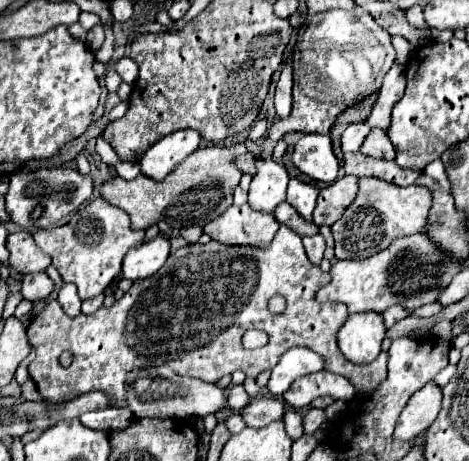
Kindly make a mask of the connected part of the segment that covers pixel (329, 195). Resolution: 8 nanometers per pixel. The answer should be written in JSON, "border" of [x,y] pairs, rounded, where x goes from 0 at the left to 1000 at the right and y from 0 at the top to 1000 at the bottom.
{"border":[[[731,382],[714,390],[710,399],[684,408],[676,447],[667,460],[667,482],[680,490],[706,490],[719,482],[736,456],[753,438],[761,421],[761,386],[757,382]]]}

